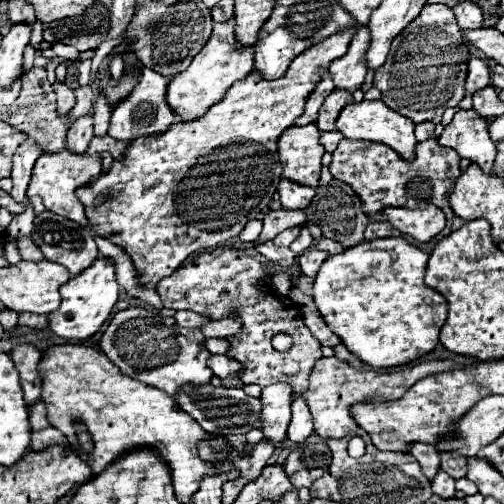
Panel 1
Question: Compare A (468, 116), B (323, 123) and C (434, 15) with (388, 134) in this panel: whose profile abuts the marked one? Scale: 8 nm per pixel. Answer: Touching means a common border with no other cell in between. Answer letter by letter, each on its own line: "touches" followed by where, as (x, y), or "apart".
A: apart
B: touches (339, 113)
C: touches (397, 112)

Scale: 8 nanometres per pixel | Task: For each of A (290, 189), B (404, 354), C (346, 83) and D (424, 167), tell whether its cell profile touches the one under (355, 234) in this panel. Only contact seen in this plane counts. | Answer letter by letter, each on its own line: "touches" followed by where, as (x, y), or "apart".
A: touches (311, 199)
B: touches (355, 245)
C: apart
D: touches (361, 202)

